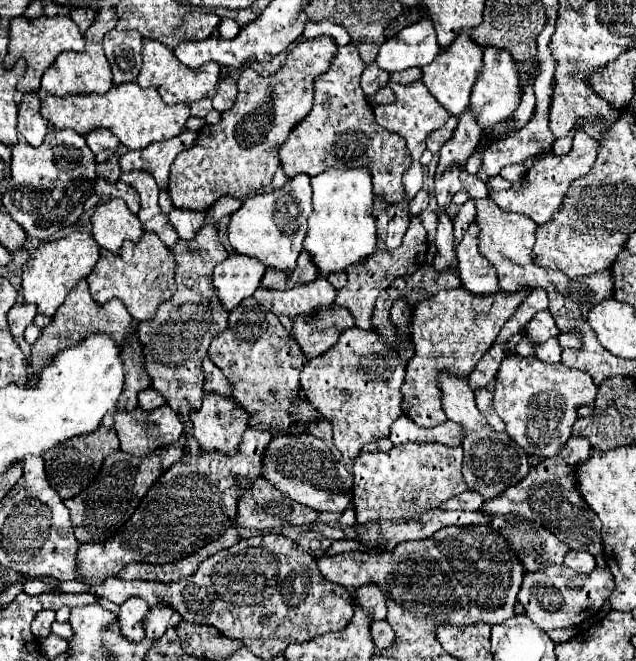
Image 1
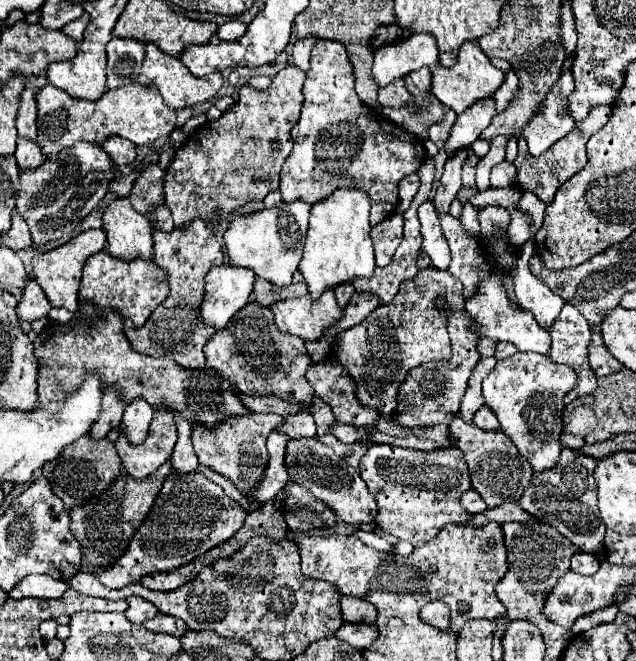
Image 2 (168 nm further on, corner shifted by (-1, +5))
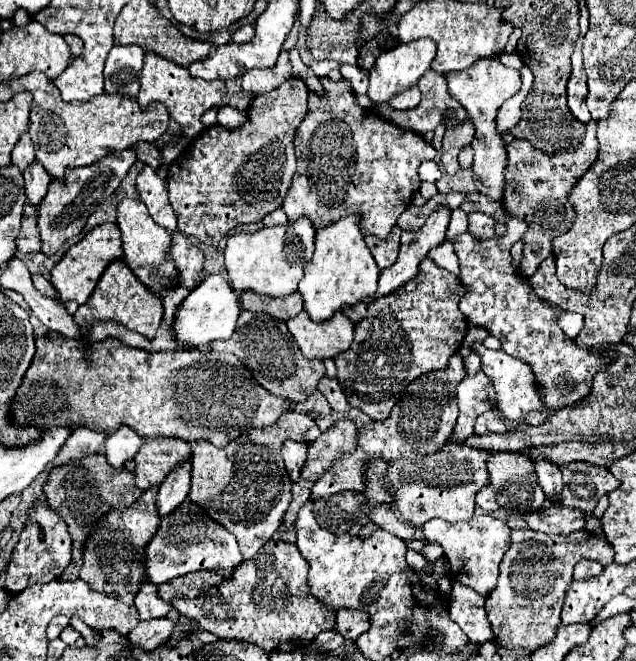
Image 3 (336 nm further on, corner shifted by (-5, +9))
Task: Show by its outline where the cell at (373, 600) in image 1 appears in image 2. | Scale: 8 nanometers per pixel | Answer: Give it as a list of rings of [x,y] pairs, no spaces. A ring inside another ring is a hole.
[[[340,598],[342,608],[342,620],[344,622],[360,622],[360,624],[374,624],[378,612],[370,602],[364,602],[362,598]]]

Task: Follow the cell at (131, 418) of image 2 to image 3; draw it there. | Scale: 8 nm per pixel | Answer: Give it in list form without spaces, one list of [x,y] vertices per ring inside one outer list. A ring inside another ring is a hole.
[[[122,426],[120,430],[116,430],[116,434],[110,434],[106,438],[104,452],[106,452],[108,464],[114,468],[124,466],[126,460],[134,458],[134,454],[140,450],[142,442],[144,440],[140,438],[140,434],[136,434],[134,430],[128,430],[128,426]]]

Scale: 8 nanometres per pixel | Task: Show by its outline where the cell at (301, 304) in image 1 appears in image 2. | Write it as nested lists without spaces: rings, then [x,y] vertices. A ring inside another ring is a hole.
[[[334,292],[320,296],[320,302],[312,302],[312,298],[288,298],[272,306],[276,326],[282,332],[294,334],[306,342],[316,342],[324,336],[324,332],[334,326],[340,316],[342,308],[338,306]]]

